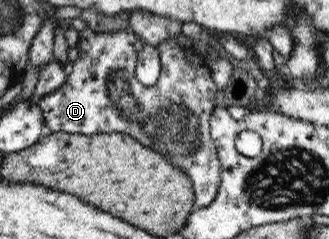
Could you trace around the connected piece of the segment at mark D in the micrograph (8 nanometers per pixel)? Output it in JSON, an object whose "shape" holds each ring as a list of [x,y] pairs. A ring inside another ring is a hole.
{"shape":[[[85,26],[79,31],[79,57],[69,64],[67,80],[63,86],[51,94],[37,100],[49,132],[79,133],[85,136],[107,132],[128,134],[139,140],[143,146],[157,150],[163,158],[167,158],[173,166],[181,168],[192,182],[194,191],[193,209],[207,206],[213,202],[220,185],[221,165],[217,156],[217,147],[213,142],[210,130],[211,114],[217,101],[215,92],[217,83],[211,76],[211,69],[206,58],[193,50],[179,47],[175,38],[160,42],[156,48],[159,52],[161,70],[160,77],[154,86],[144,86],[135,77],[135,66],[139,52],[143,50],[145,42],[131,30],[116,32],[97,32]]]}

